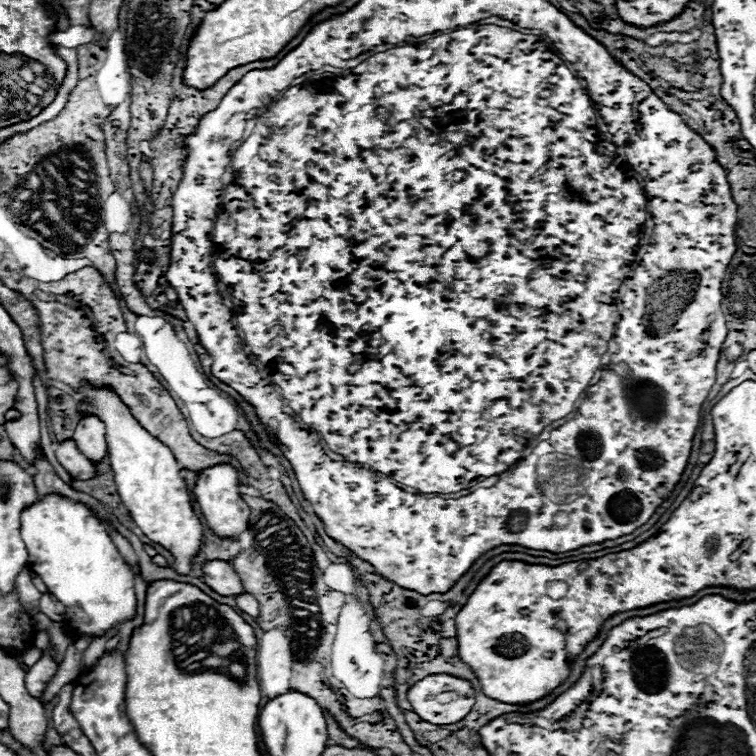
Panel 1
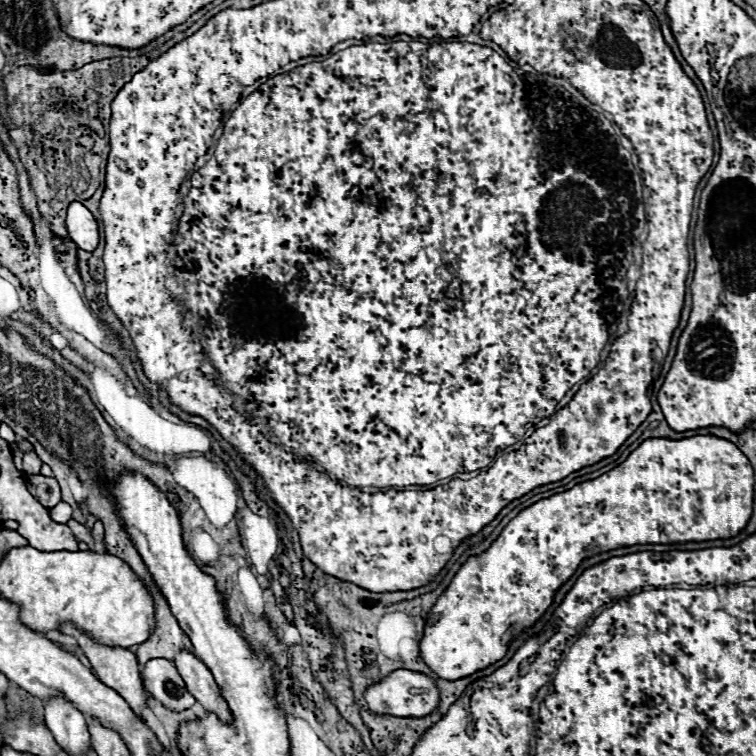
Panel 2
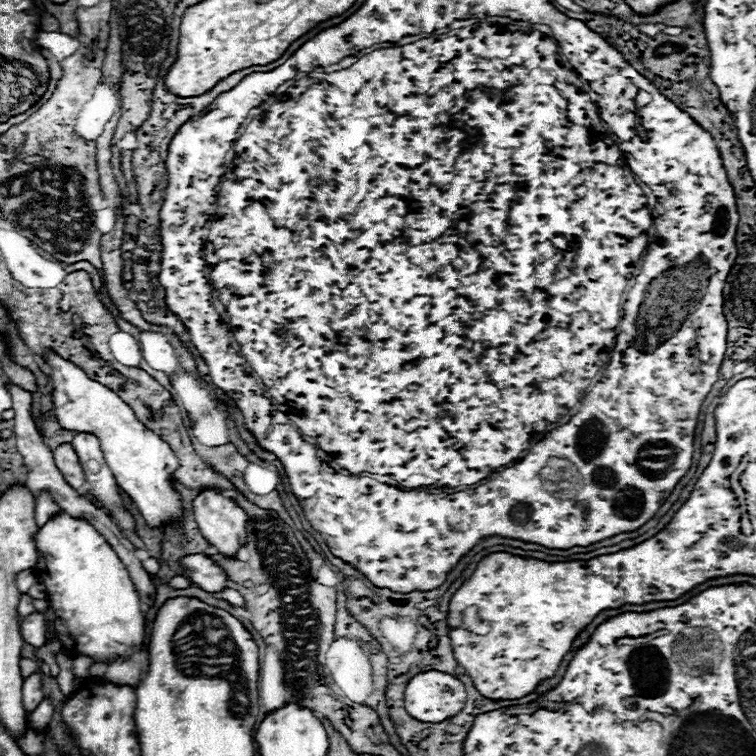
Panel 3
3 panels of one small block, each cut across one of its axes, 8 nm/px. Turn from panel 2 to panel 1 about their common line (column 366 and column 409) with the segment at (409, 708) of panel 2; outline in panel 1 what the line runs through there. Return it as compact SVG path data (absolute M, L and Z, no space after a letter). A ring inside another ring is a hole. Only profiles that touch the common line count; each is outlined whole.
M426 676L408 690L412 712L430 724L456 724L474 706L470 682L456 676Z

